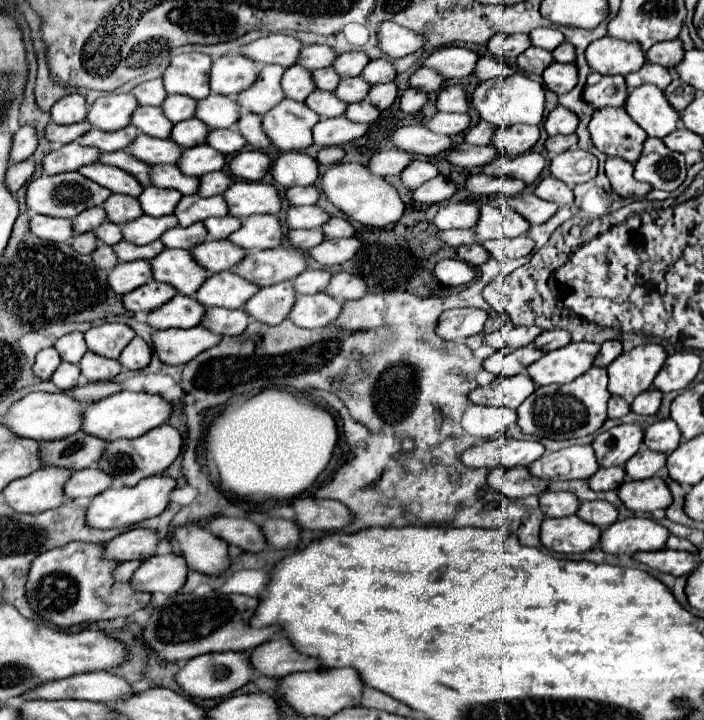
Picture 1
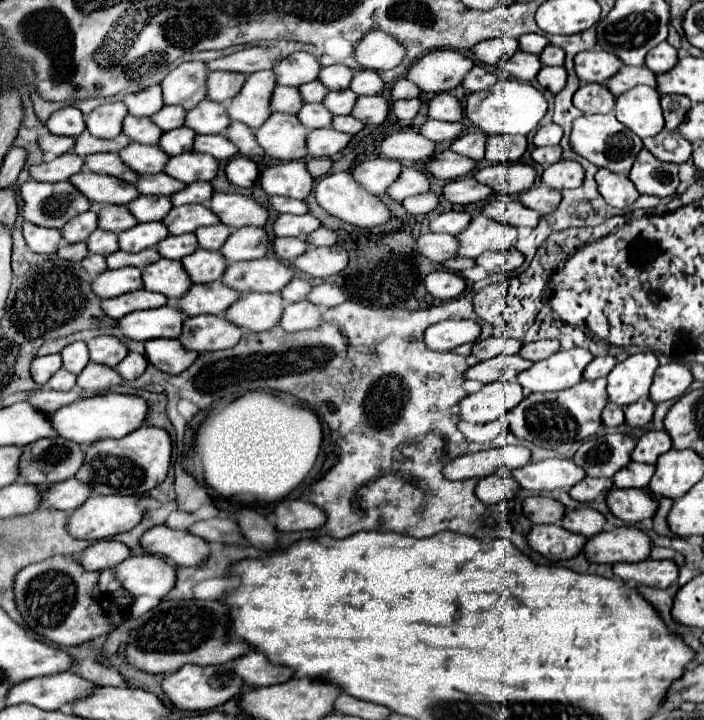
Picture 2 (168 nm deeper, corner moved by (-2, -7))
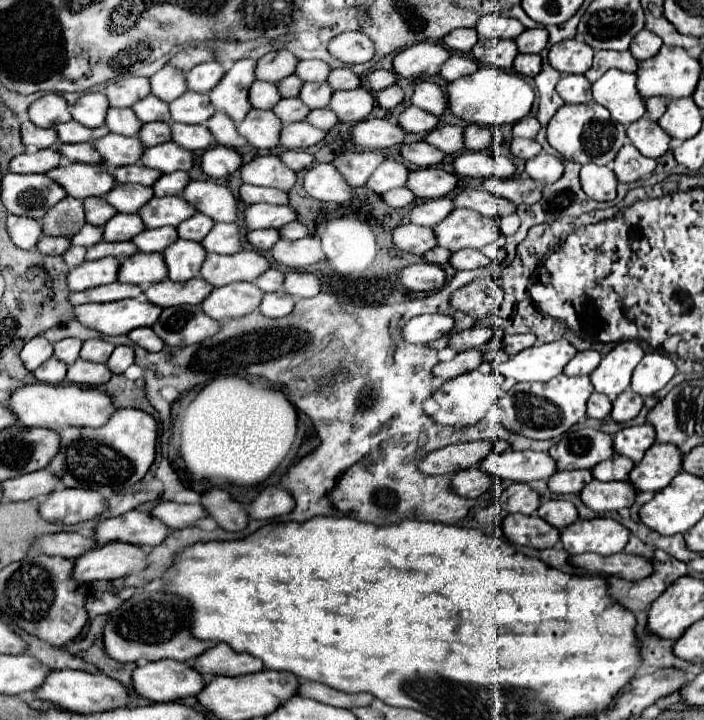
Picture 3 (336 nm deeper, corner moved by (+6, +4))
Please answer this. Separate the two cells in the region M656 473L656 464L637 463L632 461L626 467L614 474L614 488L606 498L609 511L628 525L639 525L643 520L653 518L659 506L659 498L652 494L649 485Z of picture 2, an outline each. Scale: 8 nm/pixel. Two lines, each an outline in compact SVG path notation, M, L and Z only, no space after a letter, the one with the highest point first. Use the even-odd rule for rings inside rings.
M632 461L611 478L613 479L614 488L642 489L642 487L649 485L654 473L656 473L656 464L651 465Z
M613 488L606 498L609 511L628 525L639 525L643 520L653 518L659 506L659 498L650 488Z

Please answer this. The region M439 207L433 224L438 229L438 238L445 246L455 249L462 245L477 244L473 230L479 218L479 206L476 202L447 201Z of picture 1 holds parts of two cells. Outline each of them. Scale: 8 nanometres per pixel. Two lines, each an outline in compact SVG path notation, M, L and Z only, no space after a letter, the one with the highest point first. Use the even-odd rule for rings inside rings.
M447 201L441 203L438 214L434 216L434 227L453 229L473 229L479 218L479 206L470 201Z
M442 228L437 232L437 236L445 246L453 249L462 245L477 244L473 229Z

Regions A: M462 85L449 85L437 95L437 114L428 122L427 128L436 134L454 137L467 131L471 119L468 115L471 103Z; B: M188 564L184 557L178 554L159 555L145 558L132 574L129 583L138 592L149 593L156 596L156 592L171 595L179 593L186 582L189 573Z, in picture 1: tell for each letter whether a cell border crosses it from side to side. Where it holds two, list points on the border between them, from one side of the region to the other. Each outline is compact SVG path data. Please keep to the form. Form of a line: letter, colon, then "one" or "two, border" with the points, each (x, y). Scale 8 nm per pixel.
A: two, border (437, 112), (452, 112), (467, 113)
B: one

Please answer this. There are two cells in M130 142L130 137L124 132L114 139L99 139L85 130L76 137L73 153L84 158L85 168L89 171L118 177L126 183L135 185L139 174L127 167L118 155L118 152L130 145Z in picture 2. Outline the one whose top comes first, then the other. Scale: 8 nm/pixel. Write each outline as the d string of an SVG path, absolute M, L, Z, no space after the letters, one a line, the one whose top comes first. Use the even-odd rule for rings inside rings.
M85 130L76 137L73 153L83 158L97 153L118 153L130 145L130 142L130 137L126 136L124 132L118 134L114 139L99 139Z
M97 153L86 156L84 158L85 168L95 173L107 174L113 177L118 177L126 183L135 185L138 181L139 174L135 173L133 169L127 167L123 163L118 153Z

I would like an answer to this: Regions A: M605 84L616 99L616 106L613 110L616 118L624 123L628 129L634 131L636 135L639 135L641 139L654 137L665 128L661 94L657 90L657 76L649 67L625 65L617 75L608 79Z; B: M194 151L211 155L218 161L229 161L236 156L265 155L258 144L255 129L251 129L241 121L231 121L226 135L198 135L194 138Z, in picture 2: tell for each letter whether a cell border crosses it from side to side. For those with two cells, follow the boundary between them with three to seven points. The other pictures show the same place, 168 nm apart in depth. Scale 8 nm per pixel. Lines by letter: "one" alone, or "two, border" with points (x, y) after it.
A: two, border (656, 88), (643, 83), (638, 84), (615, 98)
B: two, border (226, 135), (237, 148), (239, 155)

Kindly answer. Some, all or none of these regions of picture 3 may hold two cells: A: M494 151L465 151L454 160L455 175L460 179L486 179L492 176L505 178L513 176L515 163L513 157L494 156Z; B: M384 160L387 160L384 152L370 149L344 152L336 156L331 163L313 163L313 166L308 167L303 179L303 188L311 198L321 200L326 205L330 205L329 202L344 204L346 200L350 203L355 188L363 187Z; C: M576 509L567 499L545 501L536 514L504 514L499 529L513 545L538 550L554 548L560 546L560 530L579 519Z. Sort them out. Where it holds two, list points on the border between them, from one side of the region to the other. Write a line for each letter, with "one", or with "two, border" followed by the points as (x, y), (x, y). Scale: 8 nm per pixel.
A: one
B: two, border (332, 163), (333, 167), (353, 190)
C: two, border (535, 514), (547, 523), (559, 530)

